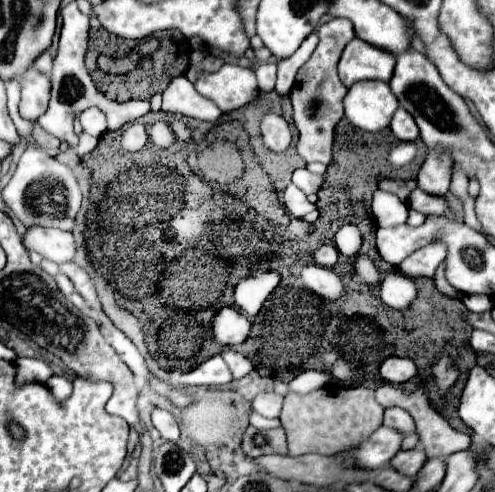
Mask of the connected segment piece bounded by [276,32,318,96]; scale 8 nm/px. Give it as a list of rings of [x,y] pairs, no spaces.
[[[312,32],[312,34],[300,44],[300,48],[298,48],[292,56],[288,56],[288,58],[282,60],[282,62],[278,62],[276,92],[278,92],[280,96],[288,96],[288,94],[290,94],[290,90],[292,90],[292,86],[294,86],[294,80],[296,80],[298,68],[310,58],[310,54],[314,52],[316,44],[318,44],[318,36],[316,36],[316,32]]]

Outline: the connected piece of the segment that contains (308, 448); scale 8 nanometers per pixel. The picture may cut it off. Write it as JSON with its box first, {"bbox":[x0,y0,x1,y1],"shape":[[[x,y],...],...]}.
{"bbox":[280,386,384,454],"shape":[[[366,386],[356,388],[322,388],[306,396],[288,394],[284,398],[280,422],[288,436],[288,454],[338,454],[364,444],[374,430],[382,426],[384,408],[374,400],[374,390]]]}

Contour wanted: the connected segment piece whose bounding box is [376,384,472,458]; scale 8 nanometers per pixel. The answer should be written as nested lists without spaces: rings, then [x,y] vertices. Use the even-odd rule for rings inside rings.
[[[382,384],[382,386],[376,390],[376,400],[378,400],[384,408],[400,406],[400,408],[404,408],[404,410],[408,410],[408,412],[412,414],[412,418],[414,418],[414,422],[416,422],[416,428],[418,428],[418,434],[420,434],[420,448],[426,450],[428,458],[434,458],[434,456],[446,458],[446,456],[450,456],[450,454],[454,454],[454,452],[460,452],[460,450],[470,448],[470,442],[472,442],[470,434],[462,434],[462,432],[454,430],[454,428],[446,422],[446,418],[442,418],[442,416],[434,410],[434,406],[430,404],[430,400],[428,400],[428,396],[426,396],[424,384],[416,386],[412,392],[400,390],[400,388],[392,386],[392,384]]]

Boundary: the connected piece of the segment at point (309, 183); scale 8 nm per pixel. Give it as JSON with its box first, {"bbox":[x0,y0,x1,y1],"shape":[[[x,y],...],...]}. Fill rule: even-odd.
{"bbox":[292,168,322,194],"shape":[[[298,168],[292,174],[292,182],[304,192],[304,194],[312,194],[318,192],[322,186],[322,176],[316,176],[312,172],[308,172],[306,168]]]}

